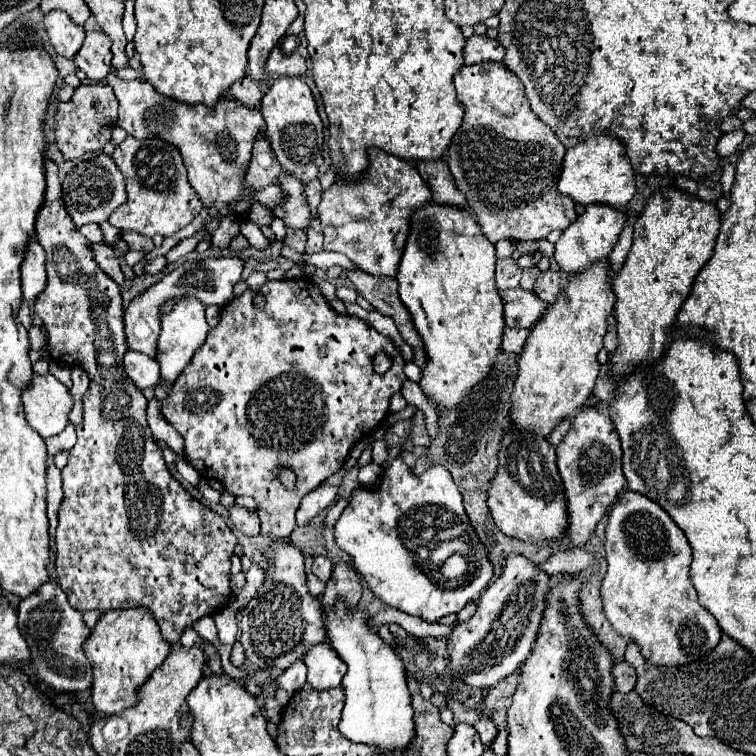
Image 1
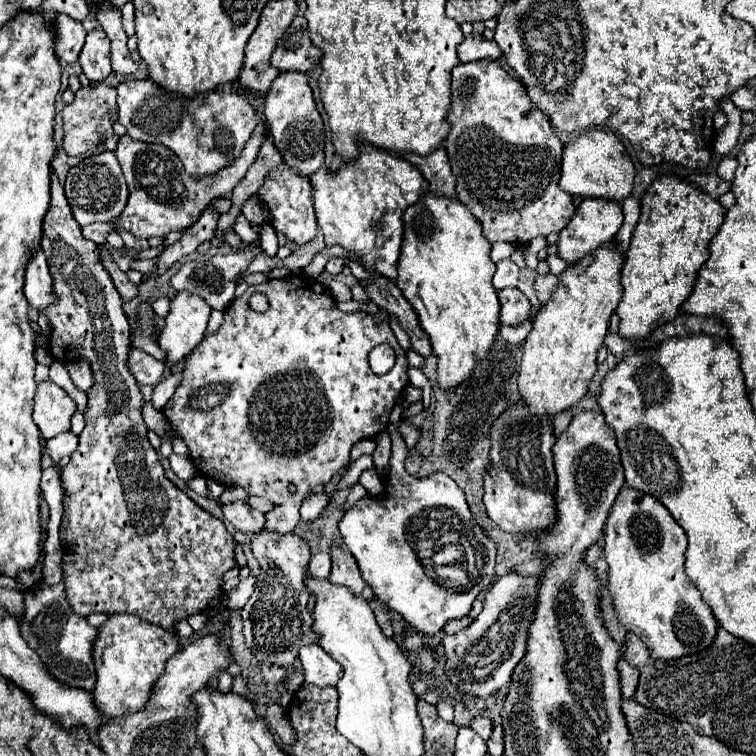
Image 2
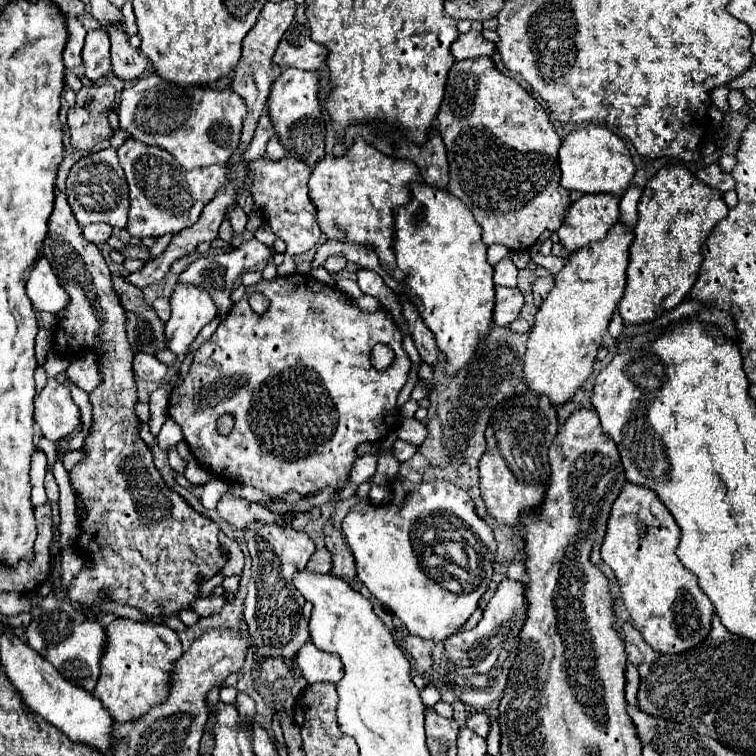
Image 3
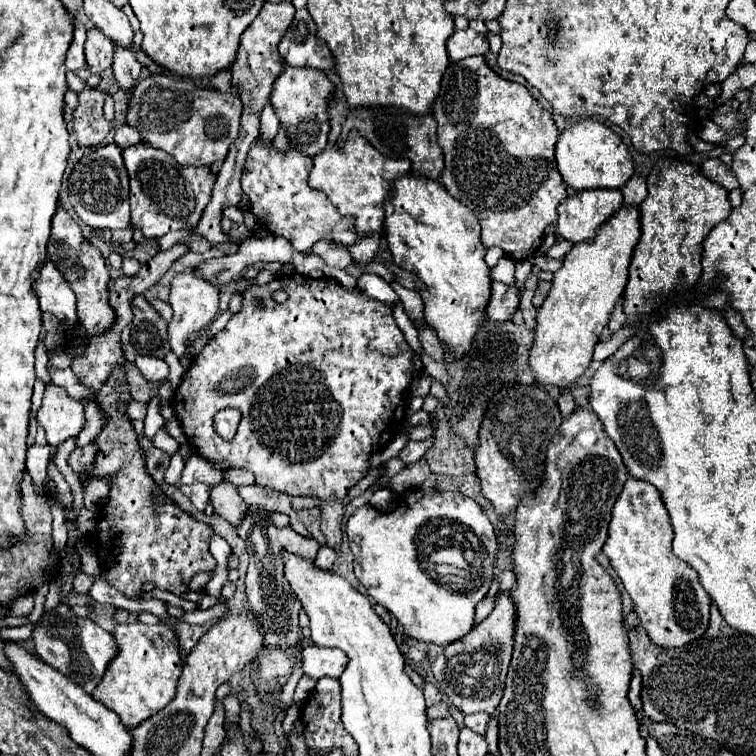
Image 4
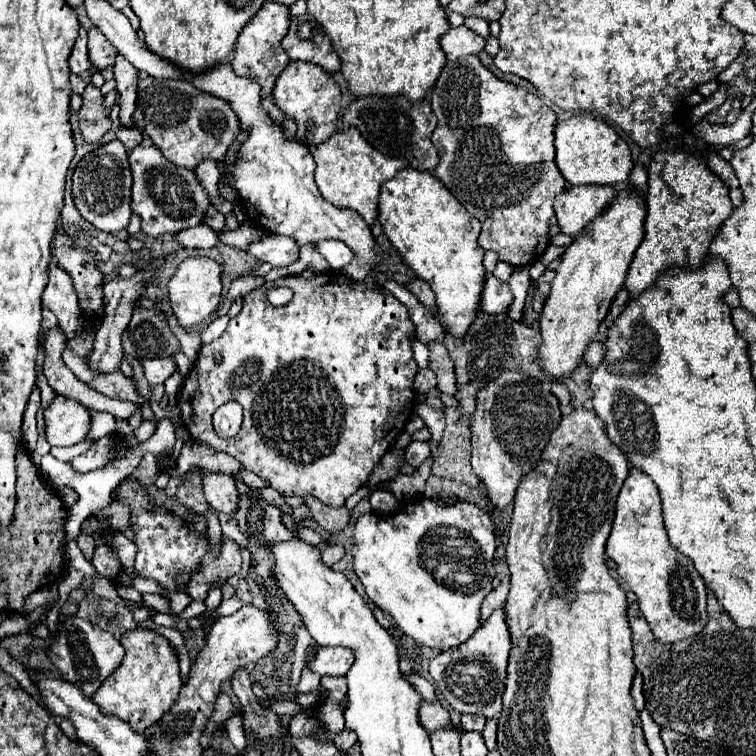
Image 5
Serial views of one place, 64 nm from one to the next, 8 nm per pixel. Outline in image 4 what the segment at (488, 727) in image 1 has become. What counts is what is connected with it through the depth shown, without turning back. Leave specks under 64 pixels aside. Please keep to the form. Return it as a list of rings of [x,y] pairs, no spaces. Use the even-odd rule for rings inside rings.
[[[478,712],[478,714],[468,714],[464,718],[464,726],[474,730],[476,734],[486,734],[486,728],[488,728],[488,720],[490,716],[484,714],[484,712]]]

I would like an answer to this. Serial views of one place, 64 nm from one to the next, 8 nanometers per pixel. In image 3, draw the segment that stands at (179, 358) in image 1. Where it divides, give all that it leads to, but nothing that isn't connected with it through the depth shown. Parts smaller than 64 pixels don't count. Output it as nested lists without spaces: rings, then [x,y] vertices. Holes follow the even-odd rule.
[[[176,284],[176,290],[170,296],[170,304],[172,304],[172,316],[164,328],[166,348],[172,350],[176,356],[184,356],[190,344],[200,334],[200,330],[218,312],[212,298],[208,298],[204,290],[186,284]]]

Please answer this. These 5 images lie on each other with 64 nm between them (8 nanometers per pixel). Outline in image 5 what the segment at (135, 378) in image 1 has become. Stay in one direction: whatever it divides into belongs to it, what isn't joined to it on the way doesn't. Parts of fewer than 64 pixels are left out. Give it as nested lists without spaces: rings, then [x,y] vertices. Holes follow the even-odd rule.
[[[152,358],[152,360],[142,360],[140,362],[144,368],[144,376],[146,380],[156,386],[156,384],[164,384],[164,380],[176,370],[176,364],[168,358]]]

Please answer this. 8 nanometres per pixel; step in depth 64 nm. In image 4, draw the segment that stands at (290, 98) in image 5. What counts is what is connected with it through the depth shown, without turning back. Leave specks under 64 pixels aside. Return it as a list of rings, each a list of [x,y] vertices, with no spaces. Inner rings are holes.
[[[286,66],[284,72],[276,78],[270,94],[270,104],[280,120],[280,126],[288,132],[290,146],[294,146],[296,150],[300,150],[310,158],[314,158],[326,148],[330,130],[326,108],[330,94],[332,94],[332,84],[322,70],[292,68],[292,66]]]

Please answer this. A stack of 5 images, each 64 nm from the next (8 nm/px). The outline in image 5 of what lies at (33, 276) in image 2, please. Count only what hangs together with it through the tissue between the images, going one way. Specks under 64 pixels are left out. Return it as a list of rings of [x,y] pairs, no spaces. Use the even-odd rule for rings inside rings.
[[[54,264],[48,266],[48,284],[42,294],[42,306],[56,314],[58,326],[62,326],[68,338],[74,338],[84,330],[84,316],[78,308],[72,280]]]

